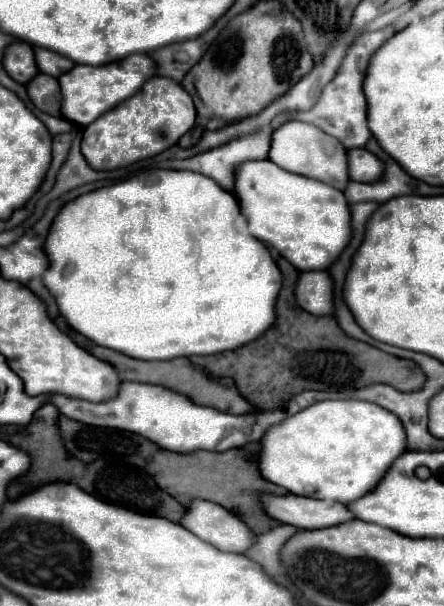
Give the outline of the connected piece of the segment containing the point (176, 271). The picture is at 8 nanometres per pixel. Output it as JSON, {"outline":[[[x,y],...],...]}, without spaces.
{"outline":[[[157,169],[151,173],[137,175],[133,179],[121,181],[111,187],[97,189],[93,193],[81,195],[75,201],[67,203],[63,211],[55,217],[45,251],[49,255],[49,289],[53,291],[59,311],[65,315],[69,325],[77,329],[87,339],[95,341],[97,345],[121,351],[135,359],[147,359],[147,361],[161,361],[161,359],[177,359],[177,357],[191,357],[191,355],[217,355],[223,351],[233,351],[237,347],[243,347],[255,339],[259,339],[271,325],[275,323],[275,303],[279,297],[279,291],[283,287],[283,275],[273,261],[269,249],[265,243],[249,235],[247,221],[241,215],[239,201],[233,197],[233,193],[221,189],[213,179],[193,173],[193,171],[167,171]]]}

